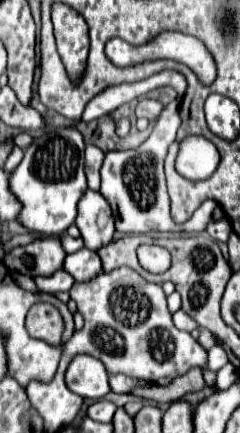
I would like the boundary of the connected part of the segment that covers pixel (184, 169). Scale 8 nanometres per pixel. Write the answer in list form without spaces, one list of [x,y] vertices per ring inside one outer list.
[[[186,136],[180,142],[180,152],[176,158],[176,172],[188,180],[210,178],[220,162],[216,146],[204,136]]]

